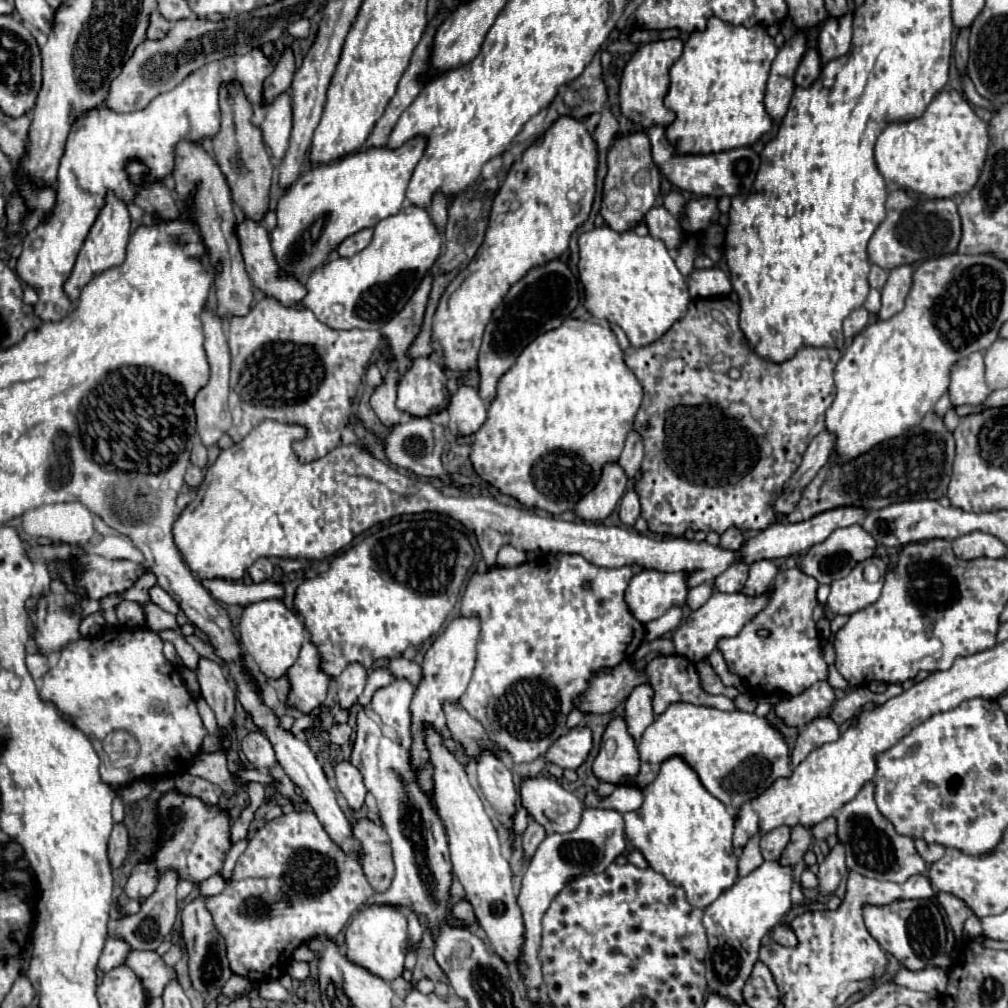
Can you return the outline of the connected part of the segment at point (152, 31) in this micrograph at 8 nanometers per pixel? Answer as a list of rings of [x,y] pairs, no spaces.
[[[159,11],[151,13],[149,19],[149,29],[147,29],[147,39],[163,39],[163,35],[167,35],[167,31],[171,31],[171,23],[167,19],[163,19],[163,15],[159,15]]]

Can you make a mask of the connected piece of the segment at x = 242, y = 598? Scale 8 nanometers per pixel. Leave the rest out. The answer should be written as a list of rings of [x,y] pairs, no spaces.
[[[213,579],[213,581],[201,581],[205,589],[217,599],[227,605],[249,605],[255,601],[263,599],[281,599],[283,597],[283,585],[279,583],[253,583],[253,585],[243,585],[235,581],[225,581],[225,579]]]

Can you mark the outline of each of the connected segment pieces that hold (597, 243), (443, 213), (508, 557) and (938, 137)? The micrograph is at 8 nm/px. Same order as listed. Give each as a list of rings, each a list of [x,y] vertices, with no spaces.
[[[599,227],[579,237],[579,277],[585,287],[585,309],[617,323],[633,347],[645,347],[663,337],[673,323],[683,319],[689,305],[685,277],[675,267],[661,239],[639,237],[635,231],[617,233]]]
[[[435,195],[429,211],[431,211],[431,219],[435,219],[435,223],[439,223],[439,231],[445,233],[445,227],[447,227],[447,197]]]
[[[509,545],[503,547],[497,555],[497,565],[501,565],[501,567],[517,567],[519,563],[525,563],[525,561],[527,561],[527,553],[513,549]]]
[[[941,91],[929,103],[927,111],[921,117],[909,121],[893,121],[883,129],[875,145],[875,161],[879,173],[885,179],[887,191],[901,189],[915,199],[945,199],[959,193],[967,193],[971,191],[971,187],[975,187],[983,171],[987,147],[989,147],[987,123],[975,115],[973,107],[957,91]]]

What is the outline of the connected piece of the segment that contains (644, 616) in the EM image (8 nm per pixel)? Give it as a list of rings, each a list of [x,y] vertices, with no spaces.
[[[653,569],[633,575],[625,591],[625,603],[631,615],[643,625],[661,617],[673,605],[685,605],[685,597],[685,573],[661,573]]]

